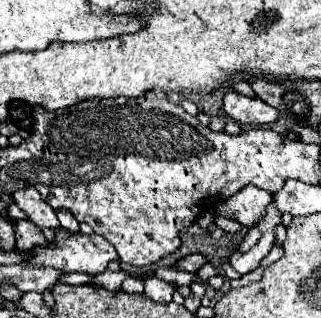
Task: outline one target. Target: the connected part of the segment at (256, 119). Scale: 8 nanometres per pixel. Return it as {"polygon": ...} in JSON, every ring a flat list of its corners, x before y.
{"polygon":[[227,93,223,99,225,115,239,125,265,125,277,121,277,109,261,99,245,97,239,93]]}

